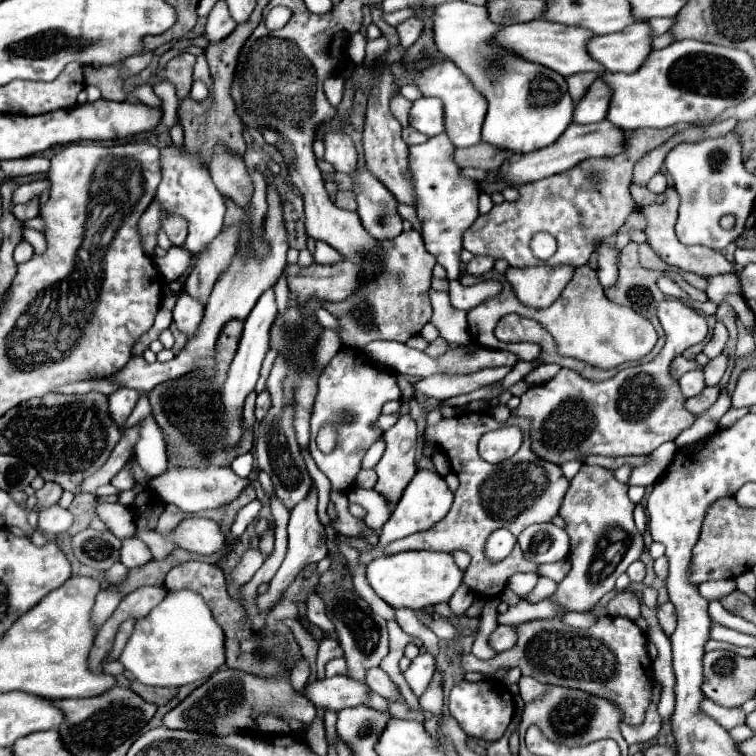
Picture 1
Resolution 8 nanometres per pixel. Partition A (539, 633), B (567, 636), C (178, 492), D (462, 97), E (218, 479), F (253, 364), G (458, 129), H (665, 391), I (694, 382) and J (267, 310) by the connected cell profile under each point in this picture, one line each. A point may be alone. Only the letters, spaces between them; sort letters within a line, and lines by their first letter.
A B
C E
D G
F J
H
I

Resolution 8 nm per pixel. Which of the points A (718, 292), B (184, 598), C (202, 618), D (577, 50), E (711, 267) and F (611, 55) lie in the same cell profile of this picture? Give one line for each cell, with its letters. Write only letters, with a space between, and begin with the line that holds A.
A
B C
D
E
F

